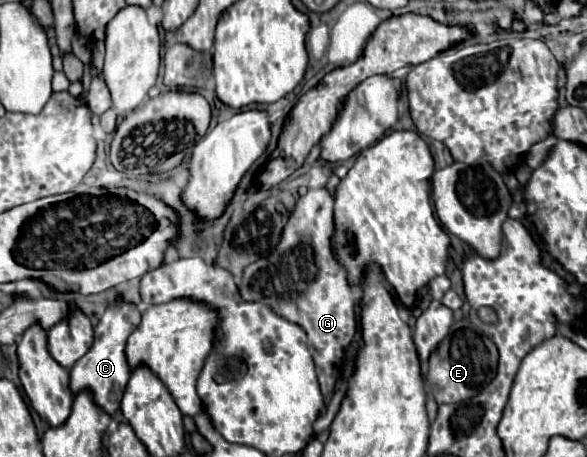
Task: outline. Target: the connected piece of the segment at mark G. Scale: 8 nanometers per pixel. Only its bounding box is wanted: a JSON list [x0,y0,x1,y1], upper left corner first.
[238,190,356,396]

